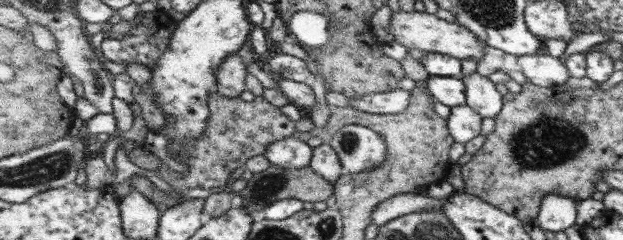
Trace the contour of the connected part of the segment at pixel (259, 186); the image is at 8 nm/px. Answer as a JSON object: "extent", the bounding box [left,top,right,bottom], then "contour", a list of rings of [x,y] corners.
{"extent":[236,165,335,214],"contour":[[[269,165],[266,170],[254,173],[247,182],[247,187],[240,192],[239,199],[236,198],[236,203],[245,206],[250,214],[255,213],[255,211],[264,211],[273,202],[280,202],[285,199],[299,199],[311,203],[327,201],[331,195],[334,196],[335,190],[334,183],[329,183],[323,179],[310,165],[301,169],[287,169]]]}

